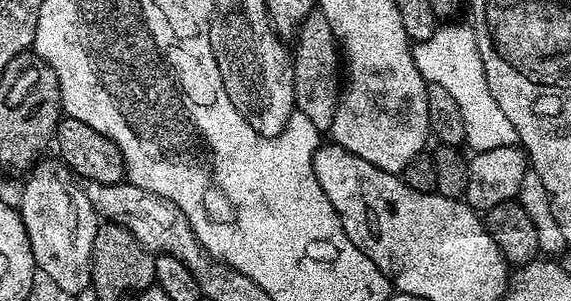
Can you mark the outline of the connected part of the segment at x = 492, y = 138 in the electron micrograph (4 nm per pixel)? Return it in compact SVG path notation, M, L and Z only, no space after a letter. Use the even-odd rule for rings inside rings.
M455 23L440 24L435 33L429 35L429 39L416 41L412 44L411 54L413 55L413 63L417 63L417 71L421 71L423 80L428 85L445 87L445 91L449 91L449 95L453 95L457 107L461 107L461 119L465 119L465 145L468 150L471 148L472 154L493 151L493 147L501 147L502 145L519 145L517 127L513 127L513 123L509 123L505 111L501 111L501 107L497 107L497 99L493 99L493 91L489 91L489 83L485 79L485 67L481 63L481 51L477 51L474 29L467 23L463 23L463 25L451 24Z

